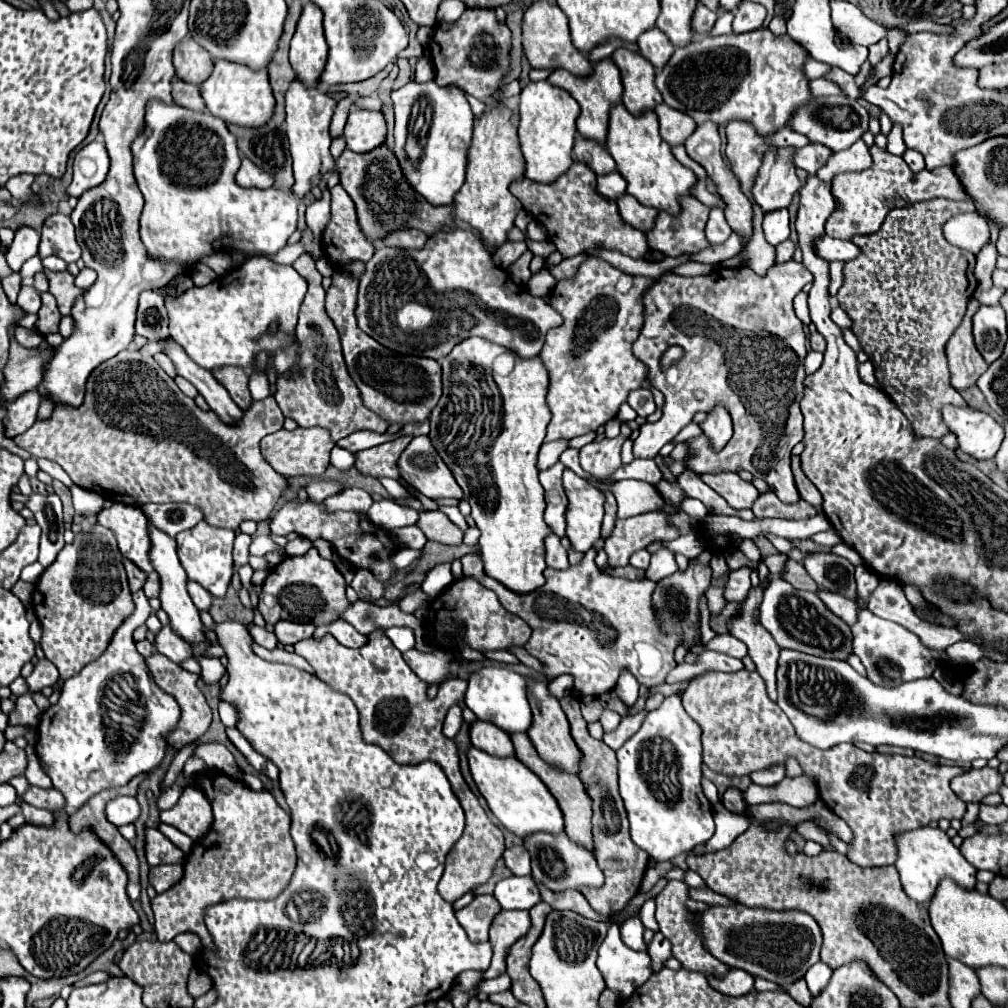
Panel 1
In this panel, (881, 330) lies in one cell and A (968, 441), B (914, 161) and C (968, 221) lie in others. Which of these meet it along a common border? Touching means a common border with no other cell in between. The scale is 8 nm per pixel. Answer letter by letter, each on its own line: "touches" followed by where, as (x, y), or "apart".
A: touches (941, 415)
B: apart
C: touches (949, 242)

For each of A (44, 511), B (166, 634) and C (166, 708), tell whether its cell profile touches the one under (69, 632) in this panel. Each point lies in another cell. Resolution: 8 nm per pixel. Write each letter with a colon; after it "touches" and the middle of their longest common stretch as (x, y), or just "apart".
A: touches (56, 556)
B: apart
C: touches (109, 641)

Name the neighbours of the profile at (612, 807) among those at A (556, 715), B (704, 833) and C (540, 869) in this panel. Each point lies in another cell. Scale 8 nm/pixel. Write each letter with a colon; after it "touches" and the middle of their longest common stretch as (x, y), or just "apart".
A: touches (571, 735)
B: touches (625, 810)
C: touches (601, 872)

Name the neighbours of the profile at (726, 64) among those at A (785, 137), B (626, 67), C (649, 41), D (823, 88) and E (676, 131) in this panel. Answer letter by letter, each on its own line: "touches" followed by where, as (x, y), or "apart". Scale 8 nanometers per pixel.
A: touches (755, 127)
B: touches (657, 88)
C: touches (667, 59)
D: touches (809, 89)
E: touches (680, 111)

